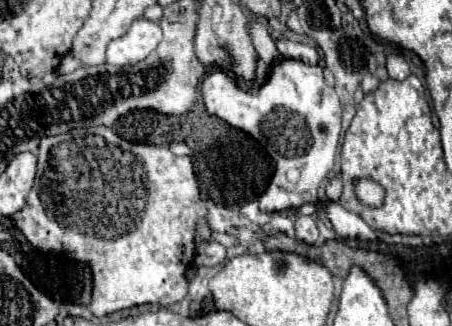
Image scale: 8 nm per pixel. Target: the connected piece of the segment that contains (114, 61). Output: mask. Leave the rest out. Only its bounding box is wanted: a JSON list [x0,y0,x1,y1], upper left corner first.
[106,19,162,65]

